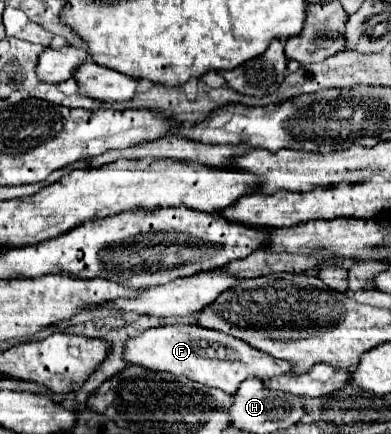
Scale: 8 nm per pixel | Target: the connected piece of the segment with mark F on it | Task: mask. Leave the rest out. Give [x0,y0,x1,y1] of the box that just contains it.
[125,325,291,395]

